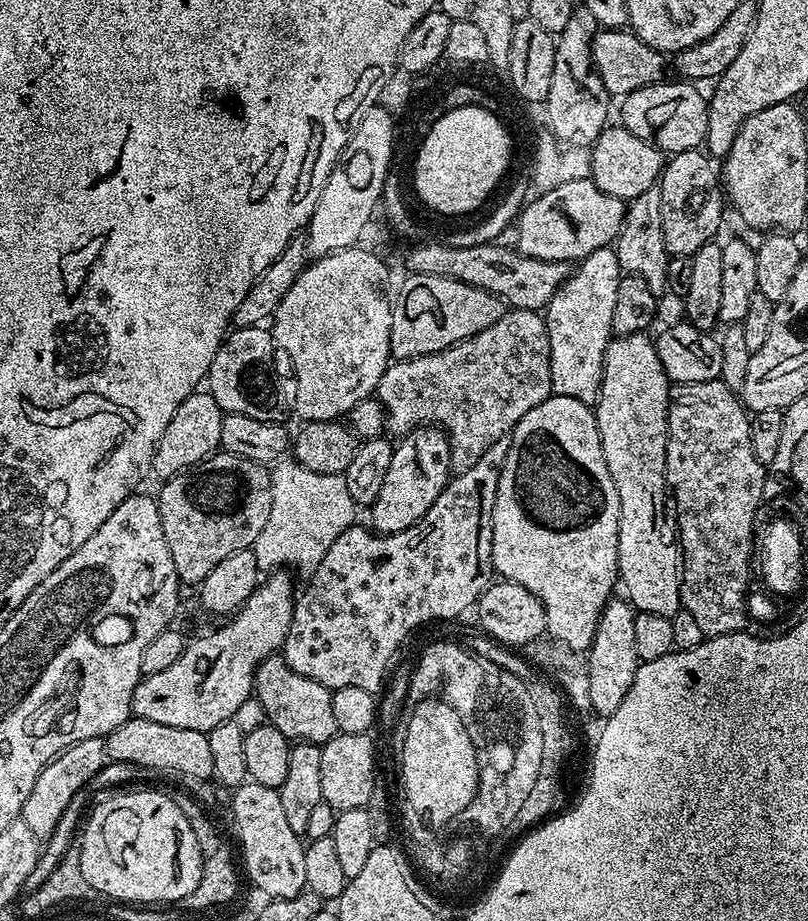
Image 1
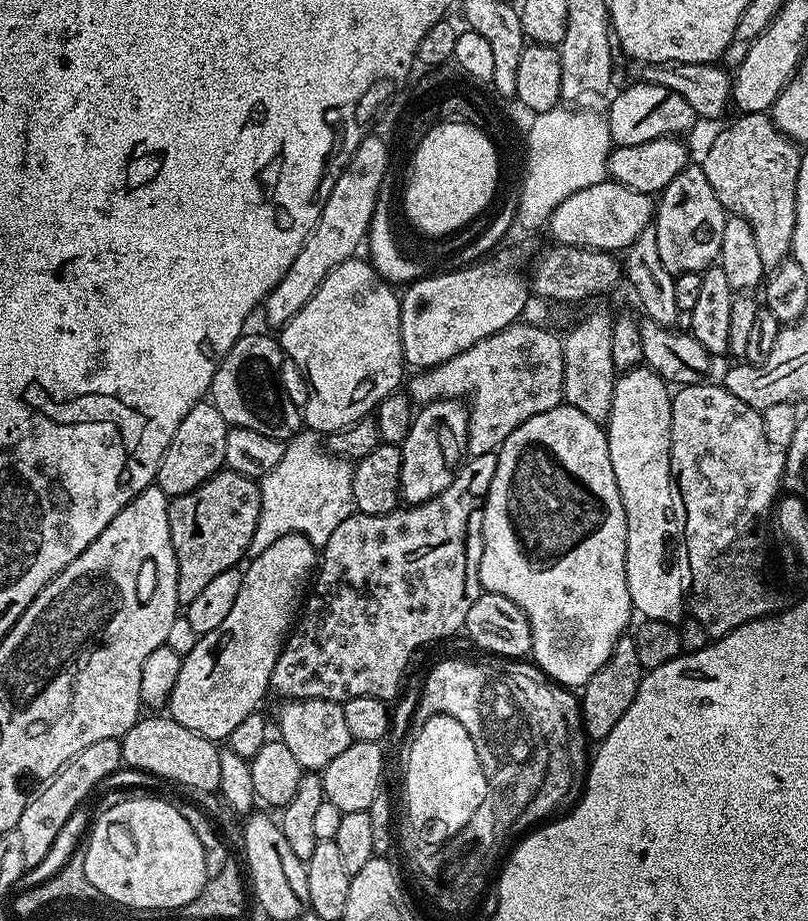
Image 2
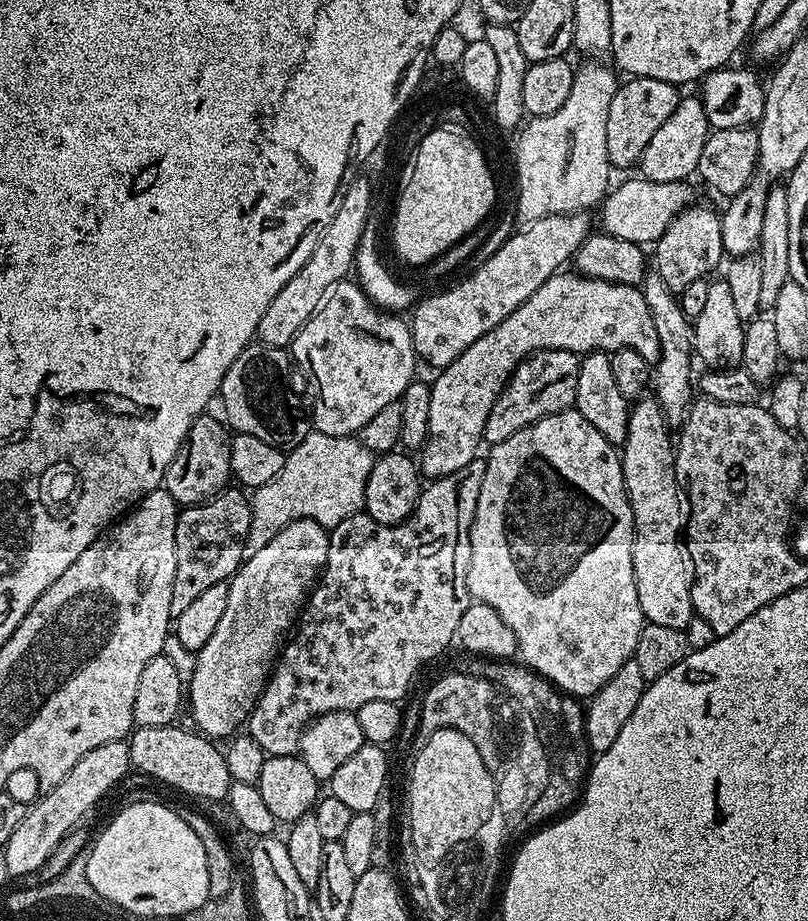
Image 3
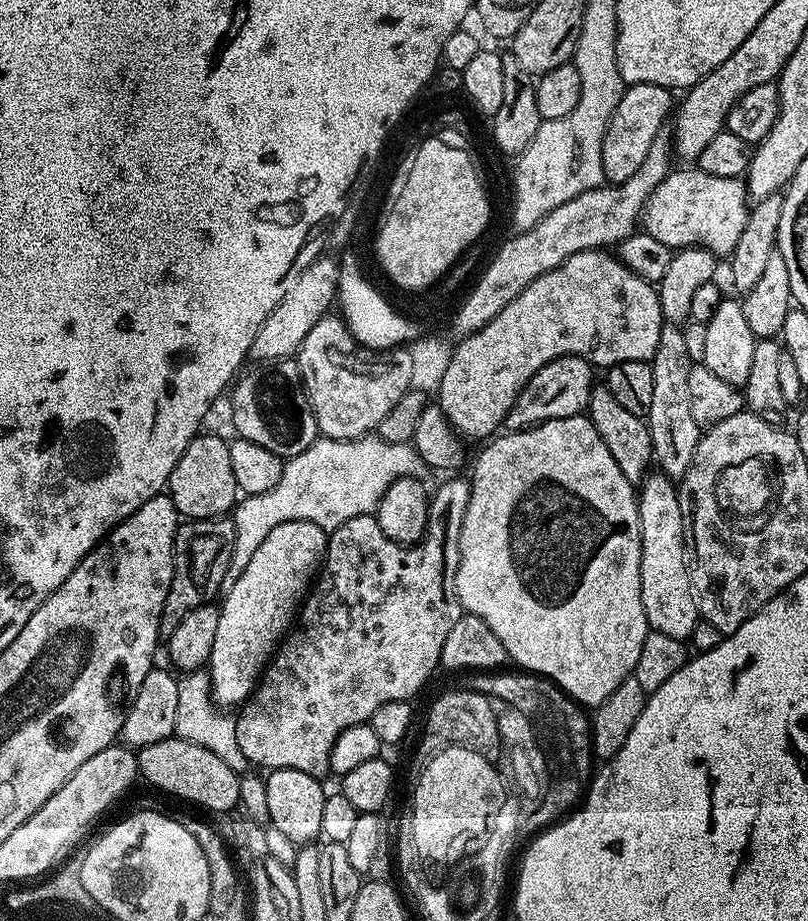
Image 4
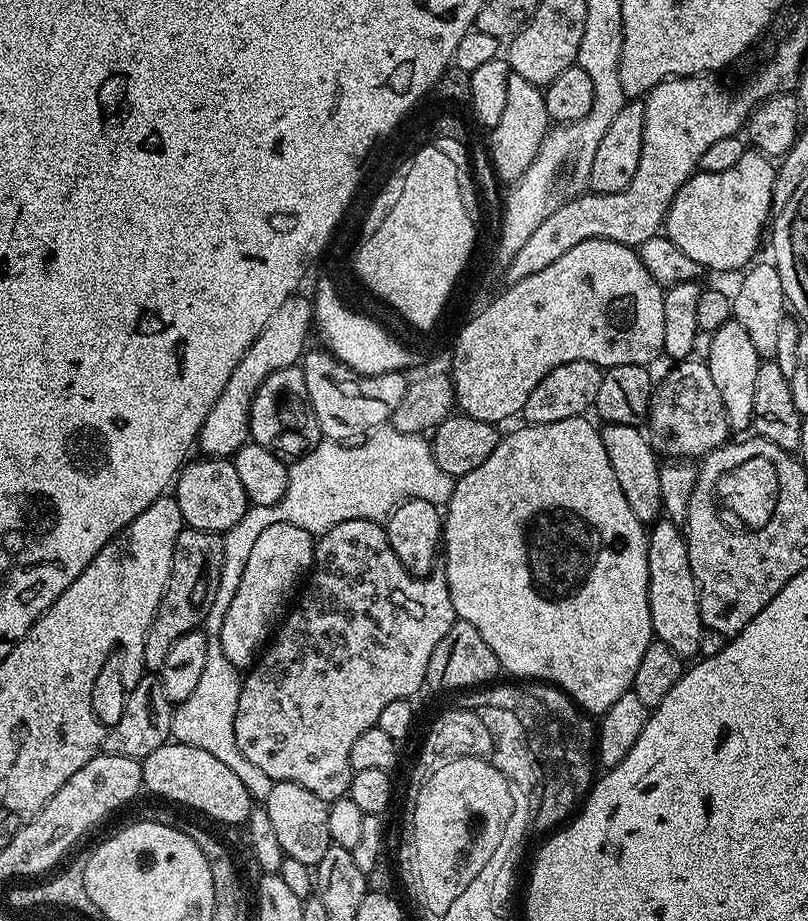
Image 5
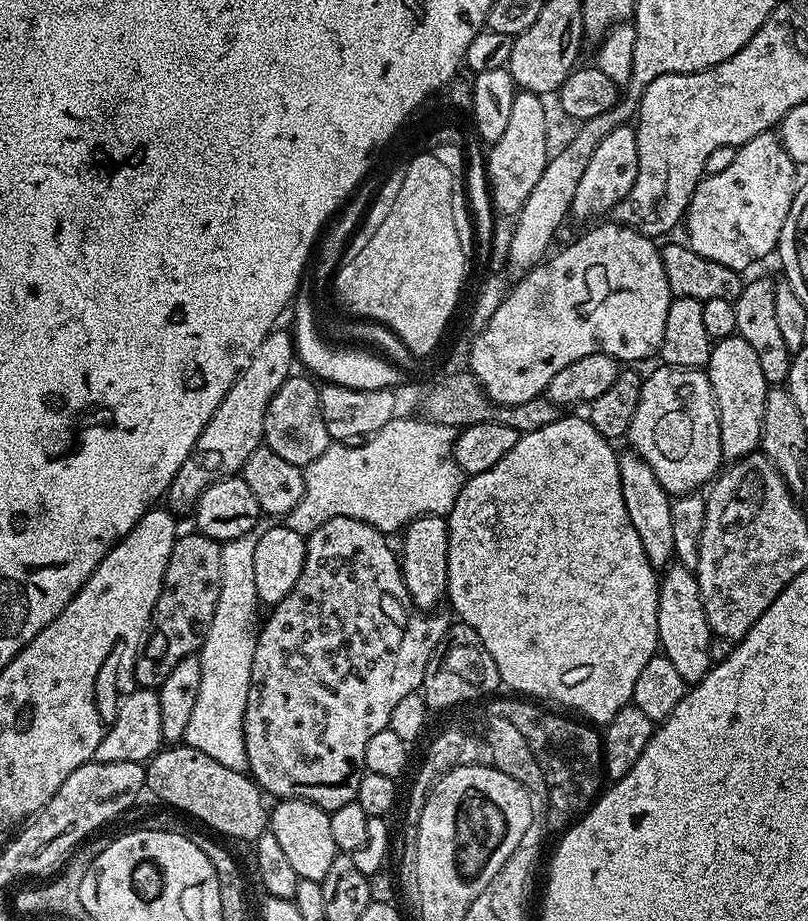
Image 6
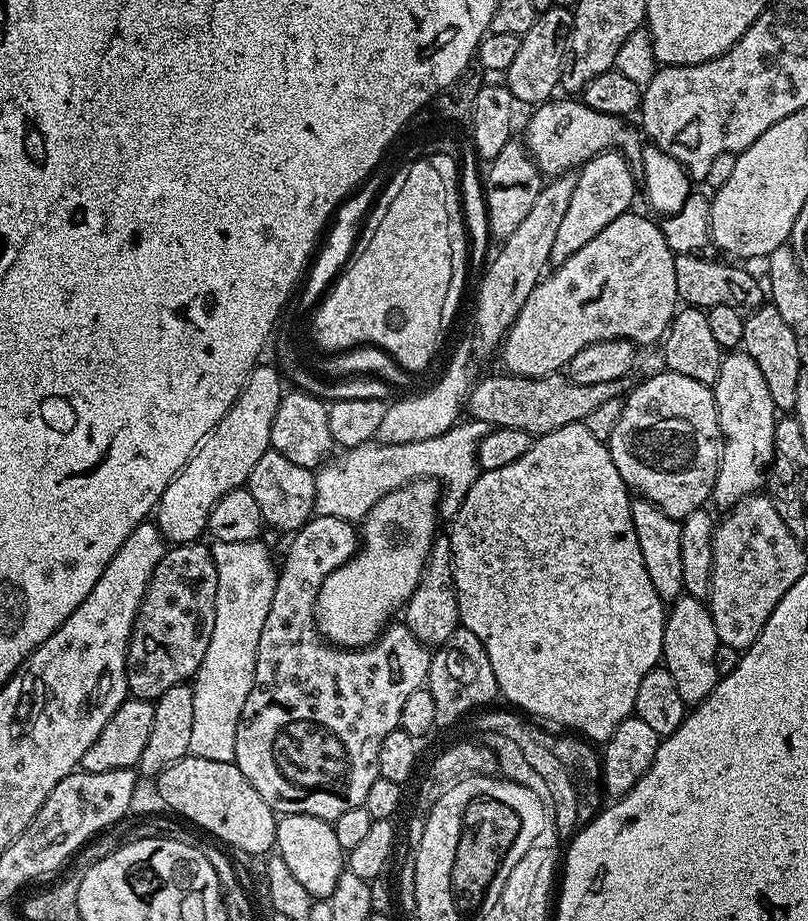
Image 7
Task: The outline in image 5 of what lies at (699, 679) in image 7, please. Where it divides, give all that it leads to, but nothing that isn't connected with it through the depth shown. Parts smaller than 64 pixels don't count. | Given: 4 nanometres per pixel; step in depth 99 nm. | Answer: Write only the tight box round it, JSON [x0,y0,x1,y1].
[648,518,705,658]

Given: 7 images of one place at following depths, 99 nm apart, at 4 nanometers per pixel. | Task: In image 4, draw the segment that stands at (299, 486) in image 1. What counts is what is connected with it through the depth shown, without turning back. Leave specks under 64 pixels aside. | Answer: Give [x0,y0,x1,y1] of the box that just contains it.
[227,434,421,581]

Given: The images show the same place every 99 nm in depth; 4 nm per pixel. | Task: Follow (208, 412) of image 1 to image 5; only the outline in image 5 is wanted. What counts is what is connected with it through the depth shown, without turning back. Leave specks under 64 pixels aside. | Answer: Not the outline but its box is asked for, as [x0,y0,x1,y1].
[174,458,250,532]

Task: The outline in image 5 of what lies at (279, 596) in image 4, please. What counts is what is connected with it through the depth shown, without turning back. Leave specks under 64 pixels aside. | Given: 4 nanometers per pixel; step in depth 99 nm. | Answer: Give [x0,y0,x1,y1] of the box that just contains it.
[218,522,315,670]

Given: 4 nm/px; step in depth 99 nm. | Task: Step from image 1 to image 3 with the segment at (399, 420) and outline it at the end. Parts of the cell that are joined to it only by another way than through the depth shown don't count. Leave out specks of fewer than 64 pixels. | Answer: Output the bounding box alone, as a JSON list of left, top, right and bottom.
[483,350,581,446]

